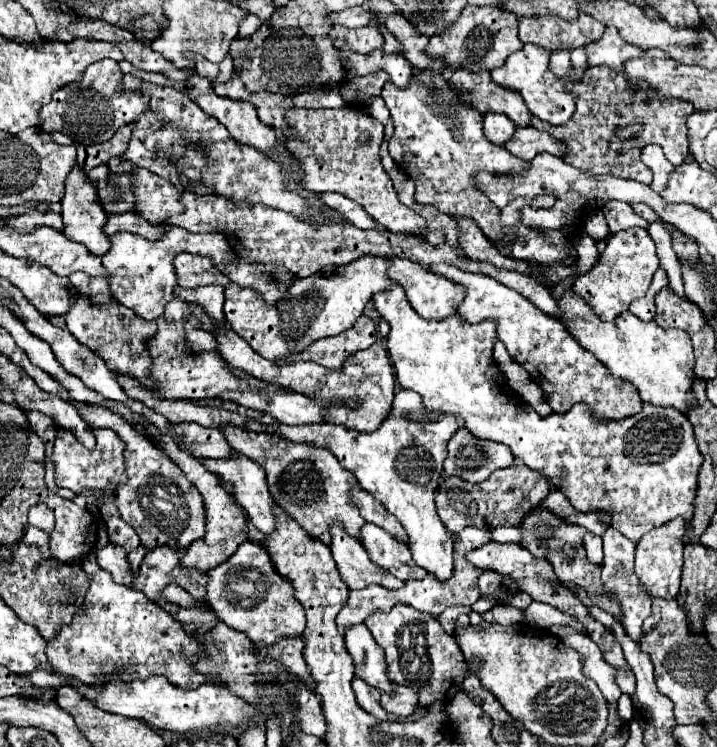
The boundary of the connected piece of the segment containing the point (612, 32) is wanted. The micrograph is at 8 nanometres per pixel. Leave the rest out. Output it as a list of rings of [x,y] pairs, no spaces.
[[[606,28],[600,40],[584,46],[584,52],[588,54],[592,66],[608,66],[612,70],[622,70],[626,60],[642,56],[642,50],[622,40],[616,28]]]

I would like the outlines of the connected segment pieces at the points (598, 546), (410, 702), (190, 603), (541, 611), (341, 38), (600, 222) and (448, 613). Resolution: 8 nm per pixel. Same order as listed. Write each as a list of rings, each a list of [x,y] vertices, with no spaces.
[[[588,532],[588,536],[584,538],[584,550],[586,550],[586,558],[592,560],[594,564],[600,564],[602,562],[602,538],[600,536],[594,536]]]
[[[394,684],[394,690],[392,690],[390,694],[388,694],[388,692],[382,692],[382,696],[380,696],[380,706],[382,706],[386,712],[390,712],[390,714],[408,716],[408,714],[412,714],[412,712],[416,710],[416,706],[418,706],[416,690]]]
[[[176,582],[172,584],[166,584],[164,590],[162,590],[162,596],[170,600],[170,604],[178,606],[178,608],[200,608],[200,602],[196,602],[184,588],[178,588]]]
[[[532,602],[532,604],[524,610],[528,622],[530,622],[530,612],[532,612],[532,622],[534,622],[536,626],[542,626],[542,624],[560,624],[560,626],[572,626],[572,628],[576,628],[578,632],[588,634],[586,628],[584,628],[574,616],[568,616],[566,612],[560,612],[558,608],[552,608],[550,604]]]
[[[334,26],[328,36],[336,48],[364,52],[364,54],[376,48],[382,48],[384,44],[382,34],[376,26],[362,26],[362,28],[352,28],[352,30],[344,26]]]
[[[600,210],[592,212],[592,214],[586,218],[586,222],[584,222],[584,230],[586,230],[586,234],[588,234],[592,240],[596,240],[596,242],[606,240],[606,238],[610,236],[608,224],[606,224],[604,214],[602,214]]]
[[[466,606],[446,608],[446,610],[438,616],[438,622],[446,628],[448,634],[452,634],[452,632],[454,632],[454,626],[456,626],[456,618],[458,618],[460,614],[470,614],[470,608],[466,608]]]

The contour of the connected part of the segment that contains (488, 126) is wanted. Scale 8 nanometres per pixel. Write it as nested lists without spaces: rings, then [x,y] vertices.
[[[492,112],[484,116],[484,134],[492,144],[504,146],[514,136],[514,132],[516,132],[516,124],[512,124],[508,116],[492,114]]]

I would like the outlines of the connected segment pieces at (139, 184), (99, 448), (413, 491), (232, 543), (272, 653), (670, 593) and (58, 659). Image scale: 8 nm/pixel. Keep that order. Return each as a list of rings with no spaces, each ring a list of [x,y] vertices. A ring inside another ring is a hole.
[[[118,156],[108,162],[112,172],[130,172],[134,176],[134,192],[136,192],[136,212],[148,220],[150,224],[166,226],[166,218],[184,212],[178,202],[180,192],[172,186],[170,180],[160,178],[148,170],[132,168],[130,162],[120,160]]]
[[[58,428],[56,442],[54,442],[54,454],[52,454],[52,460],[56,464],[56,484],[72,490],[74,494],[86,494],[90,510],[96,510],[96,498],[92,496],[92,492],[96,492],[96,490],[114,492],[114,488],[120,482],[126,480],[126,476],[124,476],[124,456],[122,456],[124,442],[108,428],[94,430],[94,436],[96,436],[96,448],[86,450],[74,438],[74,434],[70,430]]]
[[[118,374],[118,382],[130,398],[162,414],[172,424],[196,422],[200,426],[210,426],[210,428],[222,428],[224,424],[232,424],[232,426],[254,430],[254,432],[276,434],[288,442],[312,444],[312,446],[330,450],[340,460],[342,468],[352,472],[358,478],[360,486],[366,492],[370,492],[376,500],[380,500],[386,506],[386,510],[402,522],[402,526],[408,530],[408,536],[410,536],[410,552],[414,562],[420,568],[434,574],[440,582],[446,582],[452,578],[454,542],[436,514],[434,490],[440,484],[442,462],[446,460],[446,454],[448,454],[446,444],[450,436],[458,430],[458,418],[444,412],[428,412],[416,392],[406,388],[396,392],[392,403],[392,414],[380,424],[378,430],[366,434],[358,430],[346,430],[344,426],[336,426],[328,422],[308,424],[308,426],[284,426],[284,424],[264,426],[252,418],[240,416],[238,412],[230,412],[224,408],[198,404],[190,400],[178,400],[178,402],[162,400],[150,392],[144,392],[136,378],[130,378],[124,374]],[[414,414],[422,414],[426,420],[412,420]]]
[[[164,436],[162,442],[164,442],[164,452],[166,452],[166,456],[172,458],[172,460],[182,468],[182,472],[186,474],[186,478],[200,490],[200,494],[202,494],[202,498],[204,498],[204,506],[206,506],[206,510],[208,510],[206,536],[204,536],[202,540],[192,542],[192,546],[186,550],[186,554],[184,554],[184,558],[182,558],[182,568],[192,568],[192,570],[198,570],[198,572],[208,572],[210,568],[214,568],[214,566],[222,564],[224,560],[228,560],[228,556],[232,556],[232,554],[236,552],[238,544],[242,544],[242,542],[248,540],[248,536],[244,534],[244,532],[246,532],[246,530],[244,530],[244,514],[242,514],[242,510],[238,508],[238,504],[232,502],[232,498],[224,492],[224,488],[220,486],[218,478],[216,478],[212,472],[208,472],[208,470],[200,464],[200,460],[196,460],[196,458],[192,458],[190,454],[182,452],[182,450],[174,444],[174,440],[172,440],[170,436]]]
[[[288,636],[288,638],[276,640],[272,646],[264,646],[258,652],[258,656],[262,660],[280,662],[290,674],[298,676],[308,690],[314,690],[316,688],[316,680],[312,680],[312,674],[306,668],[306,662],[302,658],[302,648],[304,648],[304,642],[302,642],[300,636],[296,636],[296,638]]]
[[[676,518],[672,522],[666,522],[662,526],[644,534],[636,546],[636,576],[650,598],[662,598],[662,600],[674,600],[678,596],[680,588],[680,574],[682,574],[682,530],[684,520]]]
[[[94,552],[84,558],[82,568],[92,576],[92,584],[86,592],[84,604],[80,606],[80,616],[76,614],[72,624],[60,628],[60,634],[46,642],[50,668],[22,674],[22,680],[28,680],[36,692],[56,690],[70,680],[92,684],[94,676],[104,674],[116,674],[124,682],[164,674],[180,688],[196,688],[204,682],[218,682],[192,668],[202,650],[196,638],[188,636],[182,624],[176,622],[164,608],[148,600],[144,592],[116,584],[112,576],[96,564]]]

